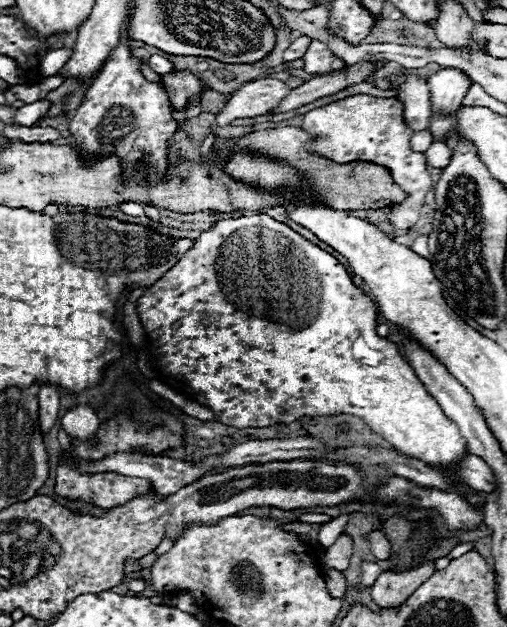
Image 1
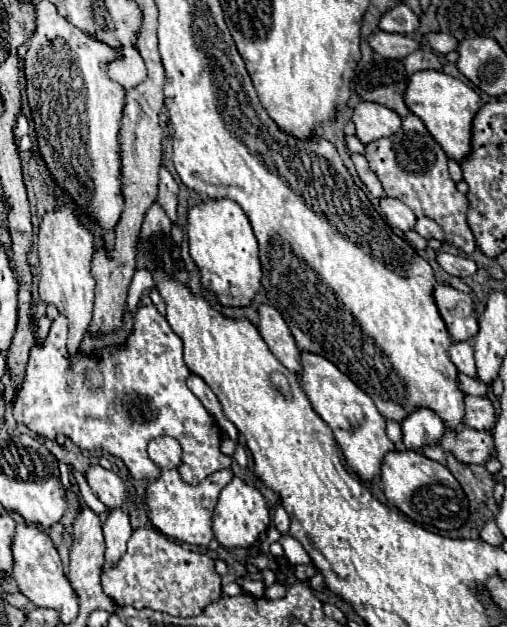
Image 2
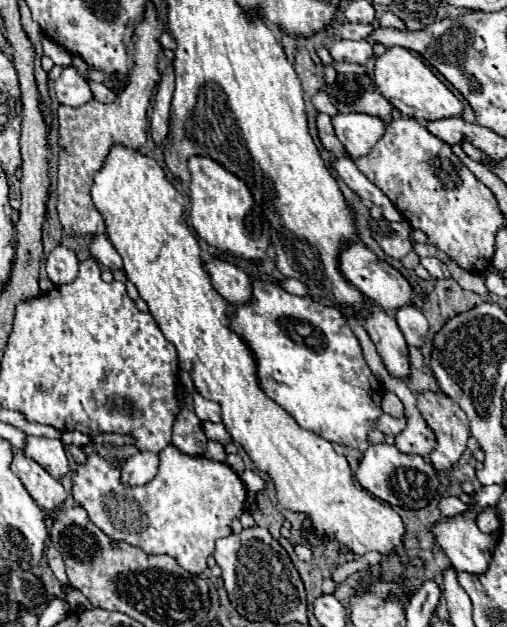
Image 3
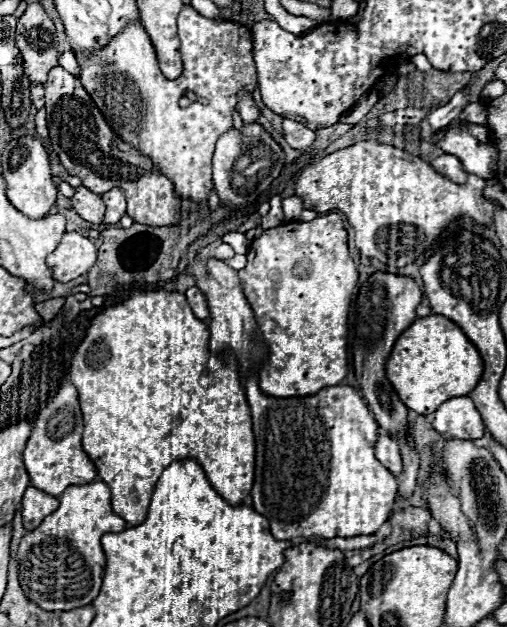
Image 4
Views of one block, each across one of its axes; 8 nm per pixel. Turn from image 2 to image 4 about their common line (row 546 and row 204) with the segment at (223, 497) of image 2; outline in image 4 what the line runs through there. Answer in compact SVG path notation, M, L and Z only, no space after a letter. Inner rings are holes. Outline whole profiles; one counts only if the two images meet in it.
M244 122L240 130L230 128L216 142L216 152L212 158L214 188L226 206L248 206L252 204L278 174L282 172L286 154L282 146L256 122Z

